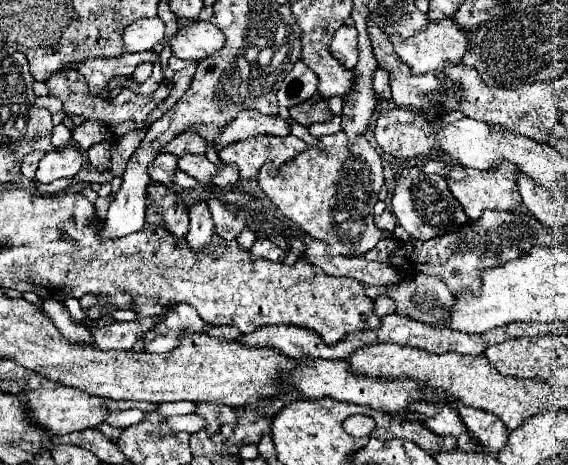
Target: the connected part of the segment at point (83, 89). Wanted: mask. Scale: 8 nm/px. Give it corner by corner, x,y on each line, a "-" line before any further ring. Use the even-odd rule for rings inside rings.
58,70
46,80
46,86
48,86
50,96
56,96
64,104
66,114
82,114
86,120
102,120
102,122
108,122
110,127
116,126
124,120
134,120
136,128
144,130
144,124
146,124
146,118
148,118
150,110
154,110
158,106
156,102
150,102
148,98
136,96
128,88
122,88
120,92
116,92
114,100
102,100
98,96
92,96
88,92
84,76
78,70

